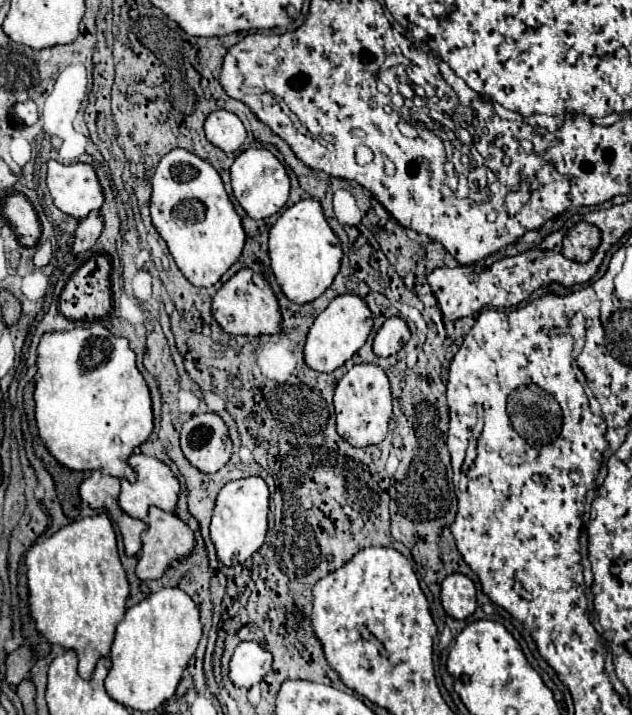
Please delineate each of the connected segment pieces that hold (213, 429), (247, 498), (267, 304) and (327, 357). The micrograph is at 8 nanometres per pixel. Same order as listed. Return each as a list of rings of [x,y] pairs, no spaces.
[[[218,413],[192,415],[182,427],[180,447],[194,467],[204,473],[214,473],[232,455],[228,425]]]
[[[252,475],[246,479],[230,481],[222,487],[216,499],[214,517],[210,523],[210,537],[216,545],[216,555],[222,565],[238,565],[256,553],[268,533],[268,511],[270,511],[270,491],[262,477]]]
[[[240,269],[214,295],[212,313],[220,327],[234,335],[278,335],[282,331],[282,313],[270,283],[252,269]]]
[[[352,293],[334,297],[310,327],[310,333],[304,345],[306,365],[312,367],[314,371],[332,373],[334,369],[342,367],[366,343],[370,331],[372,331],[372,311],[368,309],[362,297]]]

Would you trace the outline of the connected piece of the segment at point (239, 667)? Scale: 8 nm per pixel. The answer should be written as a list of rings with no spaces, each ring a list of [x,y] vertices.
[[[242,641],[230,659],[230,679],[236,687],[252,687],[272,669],[272,653],[258,641]]]

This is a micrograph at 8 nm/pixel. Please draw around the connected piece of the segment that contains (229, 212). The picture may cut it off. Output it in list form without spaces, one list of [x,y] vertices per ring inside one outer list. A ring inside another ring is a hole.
[[[172,149],[158,163],[152,177],[150,215],[178,269],[196,287],[218,283],[242,255],[246,233],[224,189],[222,177],[210,163],[186,149]]]

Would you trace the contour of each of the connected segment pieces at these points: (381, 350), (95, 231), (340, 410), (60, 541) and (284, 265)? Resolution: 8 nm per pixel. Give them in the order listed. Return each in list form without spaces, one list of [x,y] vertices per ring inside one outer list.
[[[390,317],[374,337],[374,353],[378,357],[390,357],[410,341],[410,335],[412,333],[402,317]]]
[[[92,211],[86,219],[80,221],[78,229],[76,229],[76,239],[74,239],[74,253],[84,253],[88,249],[94,247],[96,239],[100,237],[104,229],[104,223],[100,219],[98,211]]]
[[[360,363],[354,365],[336,385],[334,393],[336,407],[336,431],[352,447],[366,447],[380,443],[388,433],[388,421],[392,415],[390,383],[380,365]]]
[[[98,513],[92,517],[84,517],[72,521],[58,529],[52,537],[36,541],[26,553],[28,567],[28,587],[30,587],[30,615],[36,621],[36,629],[52,643],[62,645],[66,649],[78,651],[78,675],[82,679],[90,679],[94,667],[100,657],[110,655],[110,647],[114,643],[116,625],[122,621],[126,613],[126,601],[130,597],[130,583],[120,563],[116,531],[106,513]]]
[[[316,199],[298,201],[278,217],[274,227],[270,229],[268,251],[276,281],[292,303],[310,303],[318,299],[338,275],[340,259],[344,255],[340,239],[330,229],[320,201]]]

